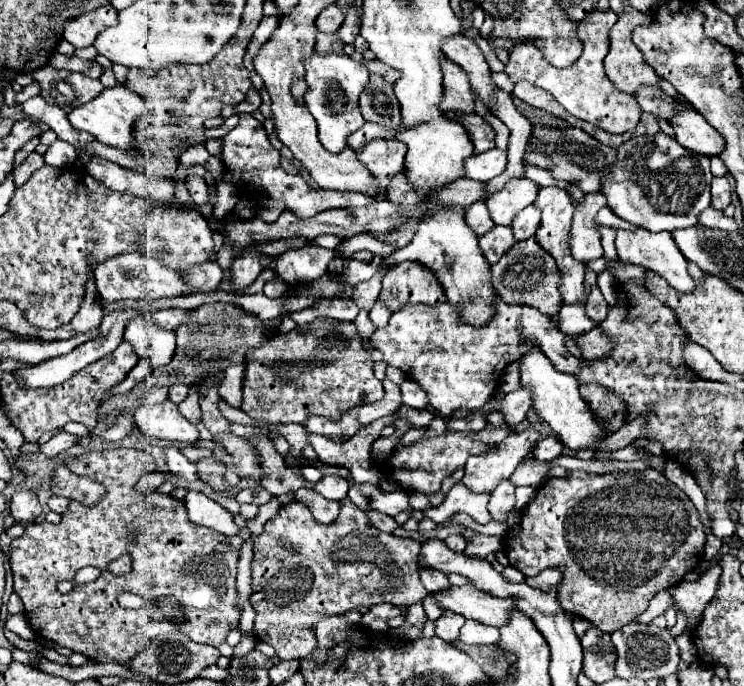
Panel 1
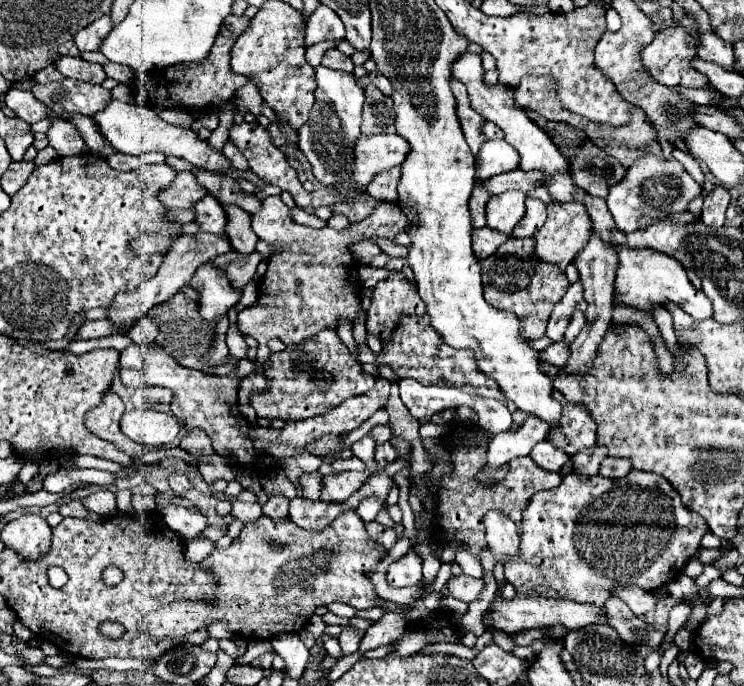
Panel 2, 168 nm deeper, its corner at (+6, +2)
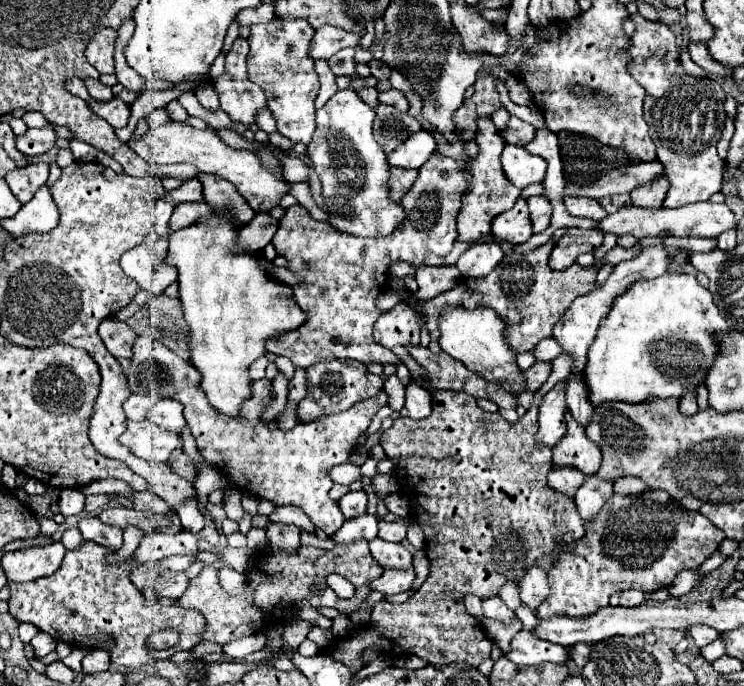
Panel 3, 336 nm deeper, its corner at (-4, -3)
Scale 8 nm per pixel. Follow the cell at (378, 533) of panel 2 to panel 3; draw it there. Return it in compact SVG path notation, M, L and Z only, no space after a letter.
M380 537L370 541L370 553L384 569L412 569L412 553L400 543L390 543Z

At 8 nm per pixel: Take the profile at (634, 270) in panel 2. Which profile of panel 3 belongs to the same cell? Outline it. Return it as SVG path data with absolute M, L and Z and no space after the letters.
M664 273L662 277L658 279L652 279L652 281L640 281L636 285L632 285L622 297L618 297L614 301L614 307L608 315L608 319L604 321L604 325L598 329L598 335L594 339L594 343L590 345L588 349L588 363L584 367L584 383L588 387L588 397L590 397L590 403L592 407L598 407L600 403L606 403L606 401L624 401L624 403L640 403L640 401L646 401L646 399L668 399L668 397L674 397L674 399L682 399L686 395L686 391L692 391L694 397L696 397L696 389L698 385L702 385L706 381L706 375L718 355L718 339L716 335L718 333L728 333L728 323L724 321L724 317L720 315L718 307L714 305L714 299L712 299L712 293L704 287L698 285L696 277L694 275L682 275L682 273Z

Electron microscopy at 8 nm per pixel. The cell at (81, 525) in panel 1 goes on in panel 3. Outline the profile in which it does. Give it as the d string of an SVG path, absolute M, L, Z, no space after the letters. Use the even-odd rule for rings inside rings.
M84 541L84 545L76 551L66 551L62 567L52 577L42 577L30 583L12 583L10 587L10 613L18 621L34 623L40 631L52 635L56 641L68 643L72 647L100 647L110 649L112 663L138 669L154 661L156 653L152 653L146 645L146 639L162 629L176 629L180 633L180 641L174 645L176 651L190 651L200 641L202 617L192 609L182 607L162 607L144 597L144 593L136 591L128 579L132 565L124 561L122 565L110 567L106 565L106 551L100 545L92 545L92 541ZM106 635L114 635L114 647L108 647L104 641Z

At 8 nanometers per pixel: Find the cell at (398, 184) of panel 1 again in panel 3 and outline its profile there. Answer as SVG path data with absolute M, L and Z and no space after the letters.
M392 167L390 169L390 197L392 201L400 201L406 191L414 185L418 177L416 169L400 169L400 167Z

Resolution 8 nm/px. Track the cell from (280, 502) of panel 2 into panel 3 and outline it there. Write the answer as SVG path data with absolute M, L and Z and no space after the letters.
M268 523L266 529L268 541L272 547L278 547L286 553L296 553L300 547L300 529L294 525L280 525L280 523Z

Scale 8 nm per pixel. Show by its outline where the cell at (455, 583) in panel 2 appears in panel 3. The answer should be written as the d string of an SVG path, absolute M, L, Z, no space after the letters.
M490 597L488 601L482 601L482 609L484 609L484 615L486 615L486 617L496 619L496 621L500 621L500 623L504 623L504 625L508 625L508 623L512 623L512 621L516 619L514 611L508 609L508 607L502 603L500 597Z

